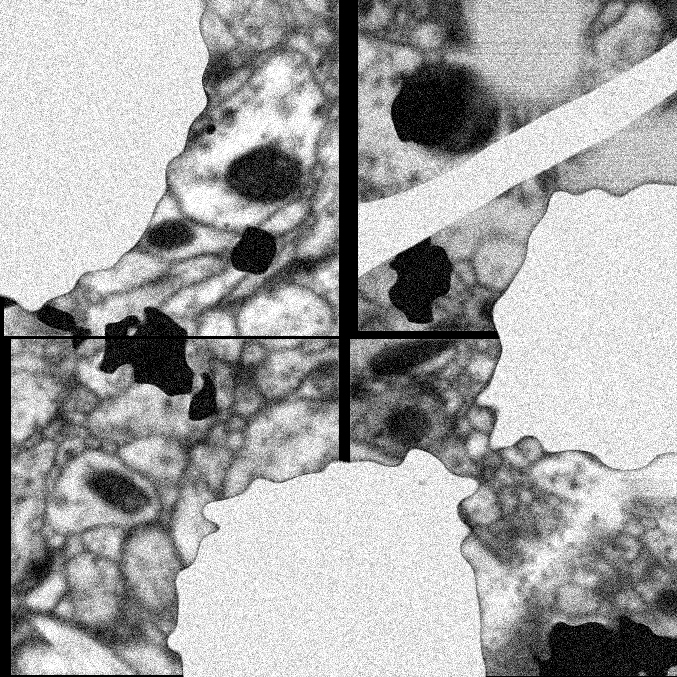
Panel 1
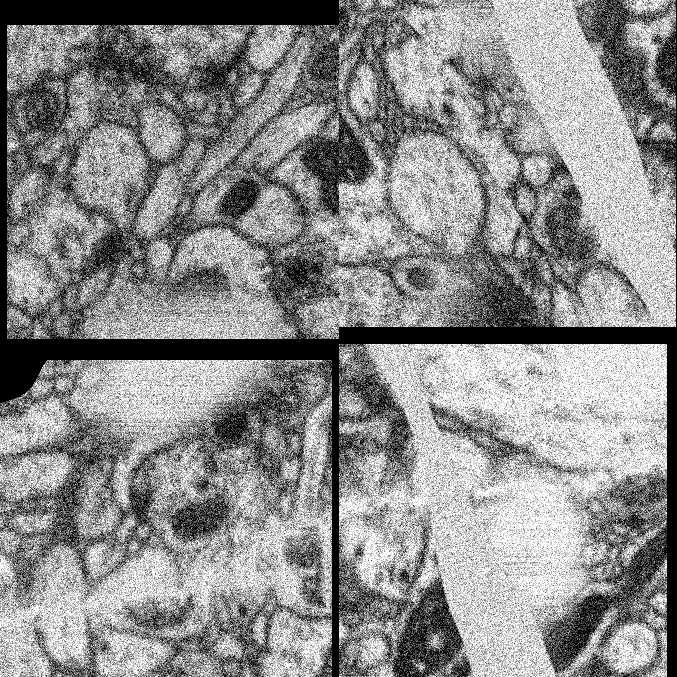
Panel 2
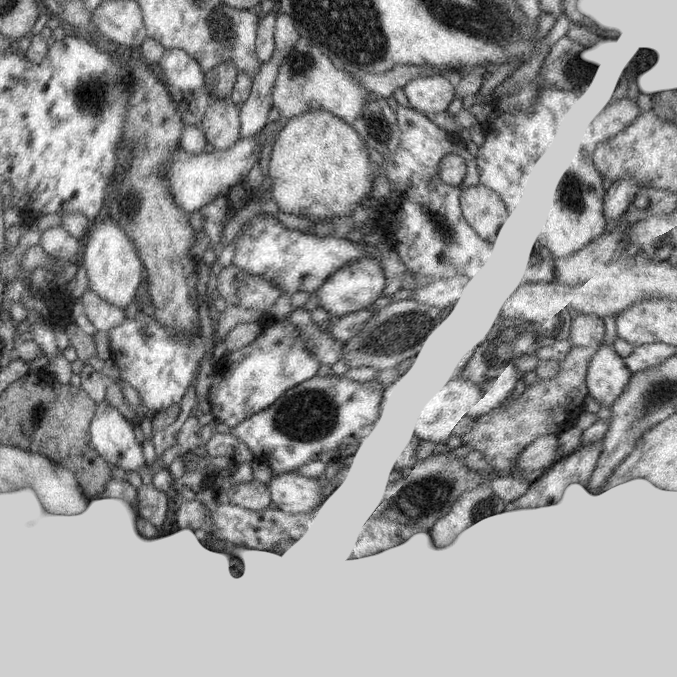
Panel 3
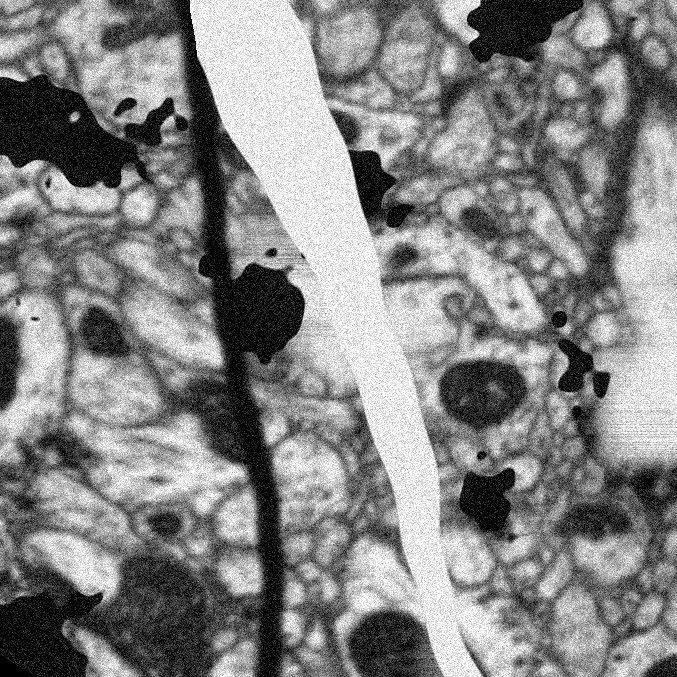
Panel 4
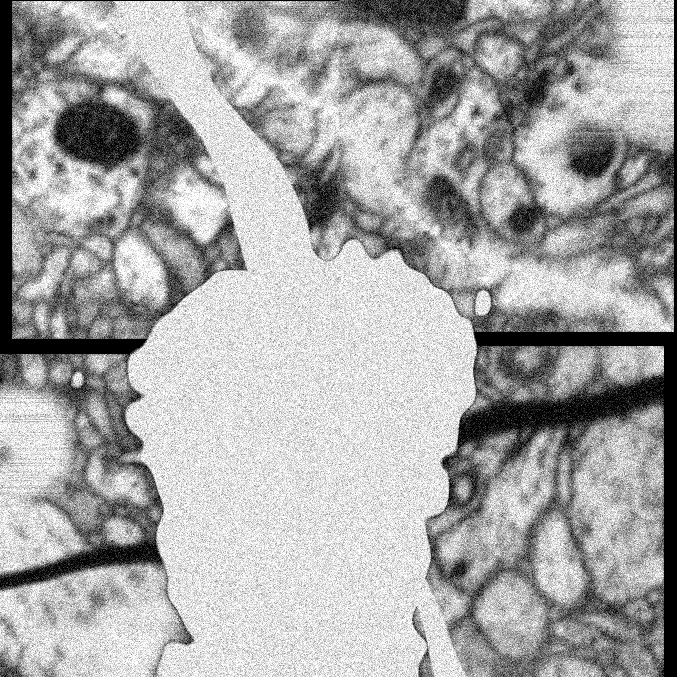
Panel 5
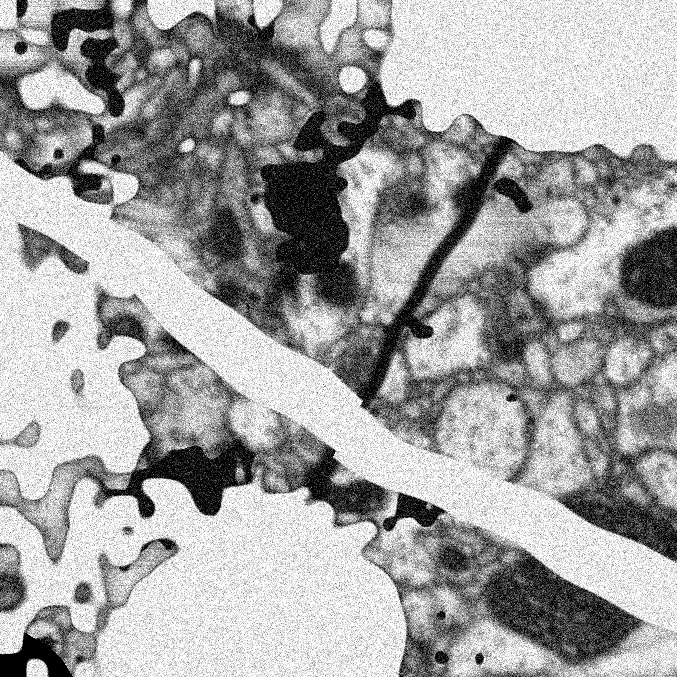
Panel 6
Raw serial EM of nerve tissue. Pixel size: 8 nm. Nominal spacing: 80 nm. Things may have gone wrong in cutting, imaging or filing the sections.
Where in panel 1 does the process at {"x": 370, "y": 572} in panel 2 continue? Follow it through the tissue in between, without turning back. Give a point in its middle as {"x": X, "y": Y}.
{"x": 15, "y": 409}

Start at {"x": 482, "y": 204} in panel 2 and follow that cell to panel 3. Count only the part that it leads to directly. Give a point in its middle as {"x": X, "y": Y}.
{"x": 322, "y": 161}

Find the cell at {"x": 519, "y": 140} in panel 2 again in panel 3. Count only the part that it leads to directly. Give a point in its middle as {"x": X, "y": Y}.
{"x": 221, "y": 120}

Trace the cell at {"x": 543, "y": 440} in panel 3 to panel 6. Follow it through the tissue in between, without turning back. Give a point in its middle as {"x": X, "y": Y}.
{"x": 143, "y": 389}

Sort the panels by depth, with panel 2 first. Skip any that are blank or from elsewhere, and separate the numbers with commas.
2, 1, 4, 6, 5, 3

